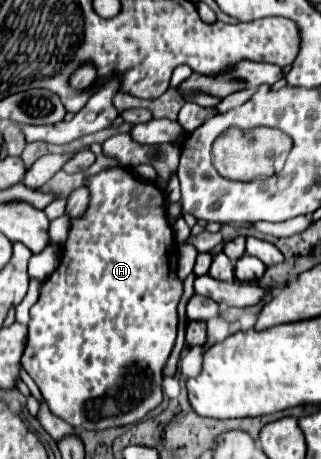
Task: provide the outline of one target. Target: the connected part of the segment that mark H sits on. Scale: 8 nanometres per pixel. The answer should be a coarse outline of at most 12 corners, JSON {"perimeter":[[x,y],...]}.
{"perimeter":[[89,176],[23,368],[79,432],[163,402],[165,192]]}

